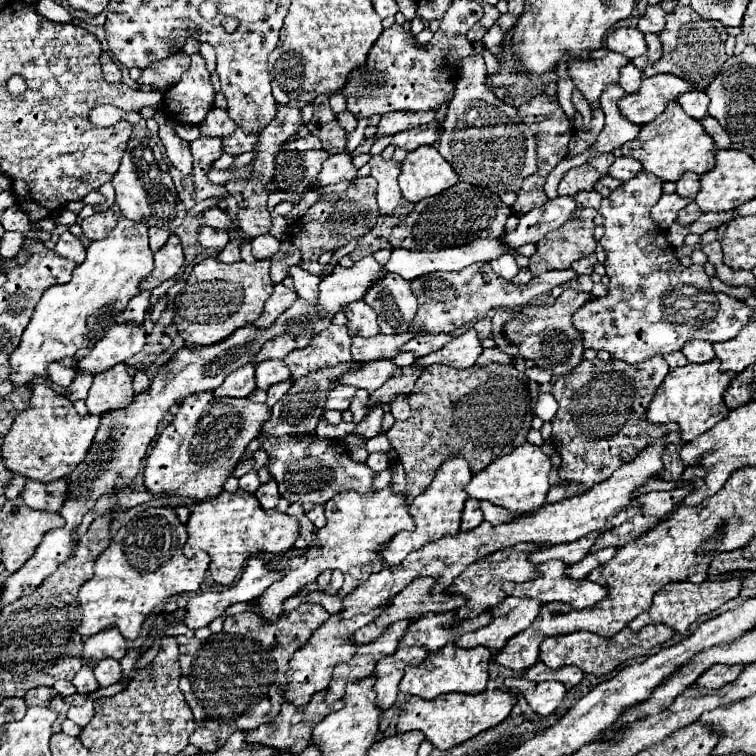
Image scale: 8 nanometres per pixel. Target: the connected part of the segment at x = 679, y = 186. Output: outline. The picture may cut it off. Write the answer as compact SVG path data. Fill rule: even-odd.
M684 173L680 181L676 183L676 193L682 197L694 199L694 195L700 191L700 177L696 173Z

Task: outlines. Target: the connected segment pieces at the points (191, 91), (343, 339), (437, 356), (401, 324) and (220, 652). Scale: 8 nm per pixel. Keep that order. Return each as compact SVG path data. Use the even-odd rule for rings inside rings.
M196 53L192 55L190 69L164 93L164 107L174 121L198 125L214 107L214 95L216 91L210 83L210 73L200 53Z
M330 325L322 333L318 333L308 347L294 349L286 355L284 363L288 365L292 379L300 379L314 371L316 367L332 367L336 363L344 363L350 357L350 335L346 327Z
M468 329L466 333L454 337L450 343L446 343L442 349L426 355L424 359L416 359L416 365L432 365L432 363L444 363L454 369L468 369L476 363L480 353L484 351L478 335L474 329Z
M388 275L388 279L382 279L376 287L368 289L364 301L378 313L380 329L386 335L408 333L418 309L410 283L398 275Z
M301 603L296 611L284 613L270 625L262 625L250 611L246 611L246 615L250 617L244 619L244 613L226 617L222 633L210 635L208 639L176 637L182 665L180 689L196 717L196 731L190 743L202 753L220 749L234 731L250 731L272 723L284 703L282 695L288 683L286 671L292 653L330 616L320 605L312 603ZM244 623L248 627L244 627Z

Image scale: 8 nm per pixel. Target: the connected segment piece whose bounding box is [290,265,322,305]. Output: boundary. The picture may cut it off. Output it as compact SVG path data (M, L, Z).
M300 265L290 267L290 275L294 279L294 289L300 295L300 299L314 305L318 301L318 285L320 285L322 279L318 275L312 275L312 273L304 271Z

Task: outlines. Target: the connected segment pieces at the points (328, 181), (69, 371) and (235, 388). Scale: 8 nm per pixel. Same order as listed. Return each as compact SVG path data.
M352 153L330 155L324 161L324 167L320 171L320 179L318 179L316 187L332 185L338 181L350 181L354 177L358 177L358 167L354 167L354 163L352 163Z
M52 363L48 367L48 379L60 387L68 387L76 377L76 371L74 367L66 367L62 363Z
M244 365L232 371L224 383L214 391L216 397L246 397L256 389L254 383L254 365Z

